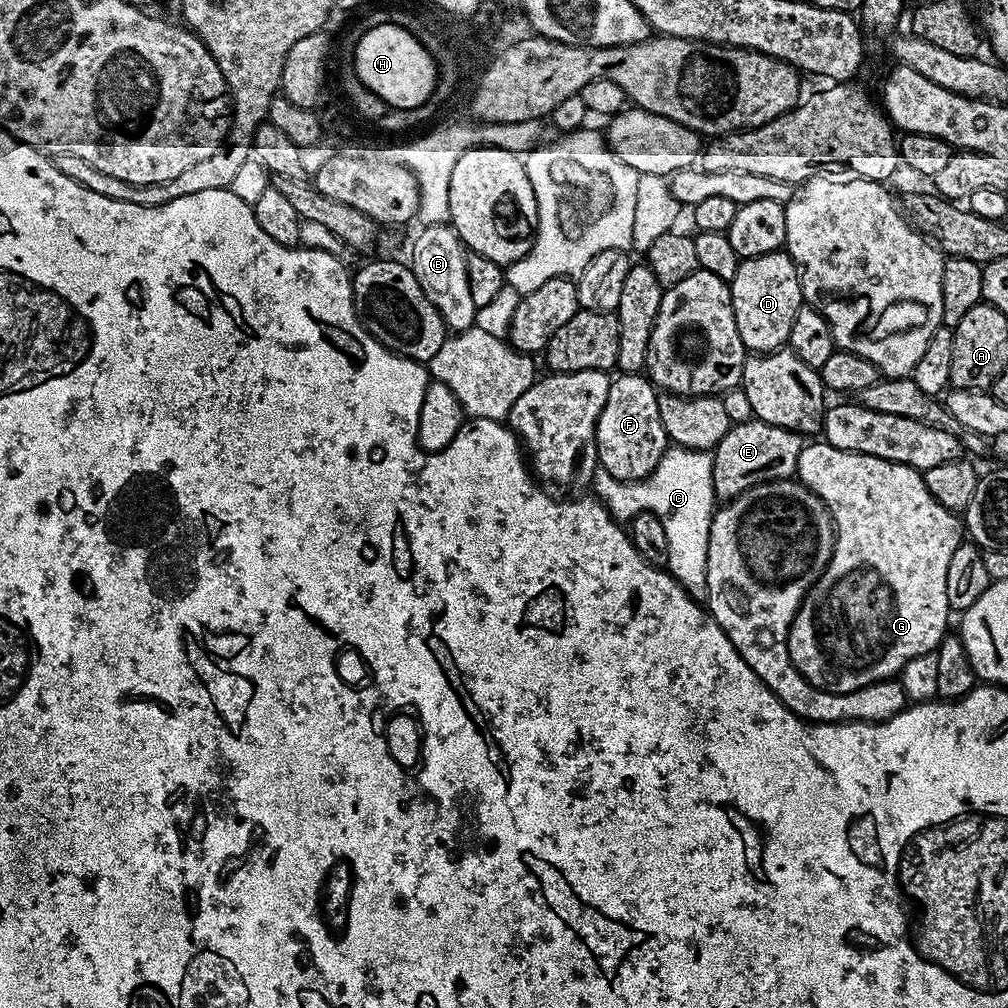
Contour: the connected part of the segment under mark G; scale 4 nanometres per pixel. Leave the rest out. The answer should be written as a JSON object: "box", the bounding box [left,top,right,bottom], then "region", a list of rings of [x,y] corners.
{"box":[788,442,962,692],"region":[[[823,442],[805,443],[798,458],[796,476],[801,484],[806,485],[828,507],[828,512],[832,515],[836,525],[836,546],[832,549],[832,557],[825,566],[823,574],[813,584],[808,595],[804,597],[804,601],[800,603],[798,614],[794,614],[794,620],[788,627],[788,653],[792,659],[792,665],[796,667],[798,674],[802,674],[802,678],[806,678],[814,686],[827,688],[830,692],[853,692],[862,690],[862,686],[870,686],[879,680],[899,677],[906,662],[910,662],[910,658],[916,658],[927,652],[935,652],[942,638],[949,631],[950,609],[946,602],[946,566],[950,566],[950,558],[962,542],[962,524],[957,513],[946,510],[946,506],[936,501],[934,494],[926,490],[924,477],[917,469],[898,462],[874,458],[870,454],[838,450]]]}

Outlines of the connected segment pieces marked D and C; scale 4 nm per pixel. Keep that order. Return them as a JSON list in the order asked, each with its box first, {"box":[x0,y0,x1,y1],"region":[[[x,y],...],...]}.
[{"box":[730,251,802,354],"region":[[[787,251],[741,259],[738,274],[734,274],[730,287],[734,322],[738,326],[738,334],[745,349],[752,354],[783,349],[788,343],[794,314],[798,314],[802,303],[800,271]]]},{"box":[590,447,718,602],"region":[[[669,447],[658,466],[644,480],[619,480],[606,469],[597,467],[590,488],[595,499],[608,507],[612,519],[617,522],[630,522],[638,514],[653,512],[662,526],[666,526],[666,542],[670,542],[667,571],[675,576],[693,600],[700,602],[707,597],[706,554],[710,522],[718,500],[712,485],[711,451]]]}]

